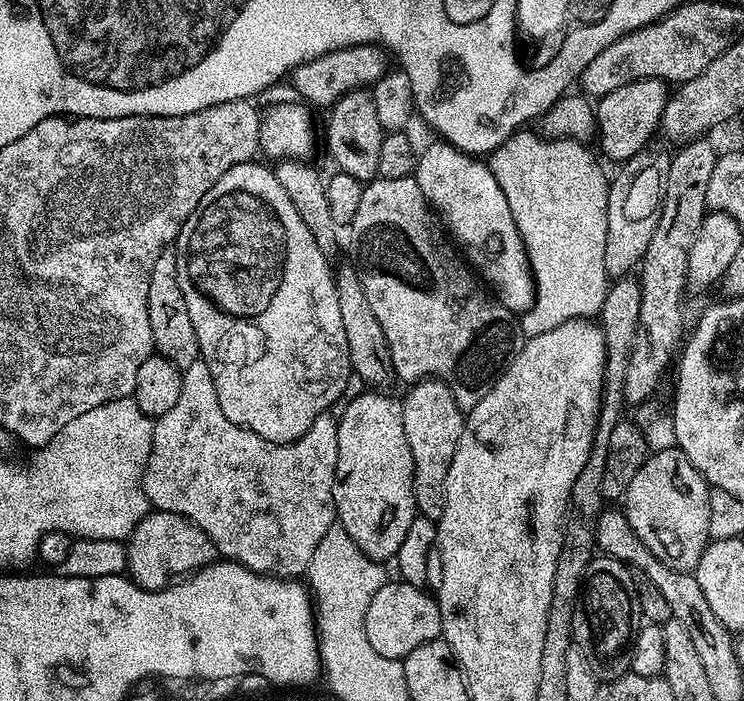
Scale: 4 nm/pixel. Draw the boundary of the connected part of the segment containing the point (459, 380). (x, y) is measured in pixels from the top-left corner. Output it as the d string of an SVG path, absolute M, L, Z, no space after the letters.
M415 175L407 176L406 178L377 178L369 180L364 184L364 189L362 190L358 214L354 214L350 225L350 231L352 231L352 256L350 256L350 260L351 263L356 265L356 273L362 282L362 290L366 290L366 299L369 300L370 306L374 309L374 315L378 318L378 323L382 325L382 334L386 334L386 342L390 346L390 358L392 359L392 371L395 379L397 381L408 380L407 382L427 380L429 378L441 380L446 386L450 386L458 406L467 410L478 406L478 402L482 402L482 398L486 398L486 394L490 394L494 382L498 382L498 378L504 373L504 369L507 368L509 362L519 354L522 343L522 324L518 319L517 313L510 311L506 306L502 306L499 300L489 295L482 287L481 281L474 275L473 269L457 253L456 257L444 245L445 237L443 235L441 235L442 237L436 236L435 230L432 229L432 220L434 221L434 216L430 211L428 199L422 194Z

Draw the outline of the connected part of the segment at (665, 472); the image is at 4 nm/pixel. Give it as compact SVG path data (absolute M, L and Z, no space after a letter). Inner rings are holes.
M677 447L649 455L626 490L622 511L644 545L680 572L692 572L710 543L710 485Z

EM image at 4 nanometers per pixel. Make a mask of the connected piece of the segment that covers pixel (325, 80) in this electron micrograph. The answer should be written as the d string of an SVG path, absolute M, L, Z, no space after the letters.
M355 44L342 50L334 50L330 54L322 54L322 58L314 58L310 62L302 62L290 74L290 83L297 97L309 106L331 109L347 92L356 88L371 89L373 84L390 71L390 56L379 44Z

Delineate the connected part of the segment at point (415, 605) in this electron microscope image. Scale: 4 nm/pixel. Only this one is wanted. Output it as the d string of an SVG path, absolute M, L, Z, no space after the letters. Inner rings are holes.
M389 582L370 598L368 611L368 637L370 646L382 658L395 660L410 654L418 646L442 636L442 614L435 595L427 596L424 588L415 588L403 582ZM396 583L396 584L395 584Z

